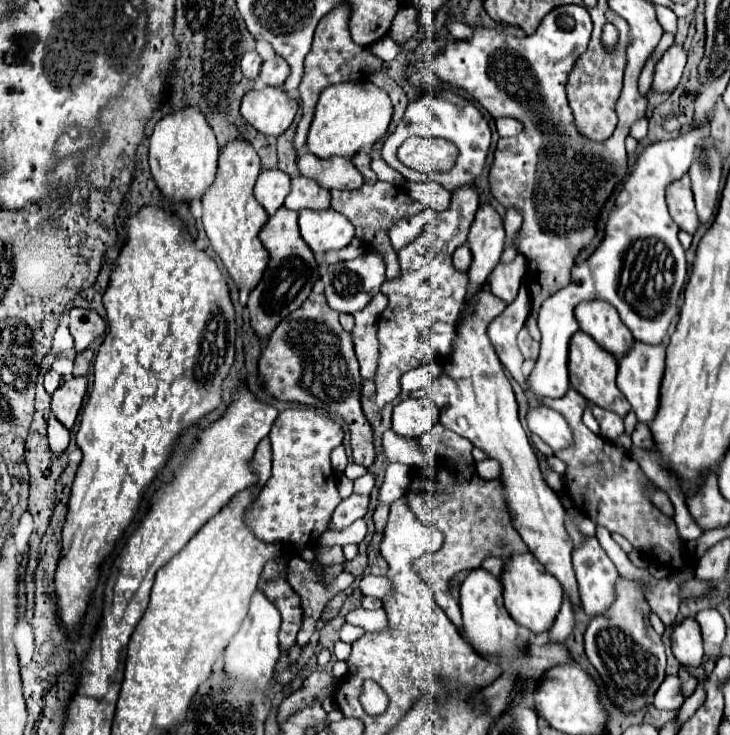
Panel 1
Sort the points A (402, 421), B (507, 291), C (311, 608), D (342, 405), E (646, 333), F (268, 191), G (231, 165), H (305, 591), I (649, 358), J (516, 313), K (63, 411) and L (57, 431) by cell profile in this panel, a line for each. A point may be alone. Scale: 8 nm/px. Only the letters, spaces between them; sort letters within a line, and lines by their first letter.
A
B
C H
D
E
F
G
I
J
K
L

